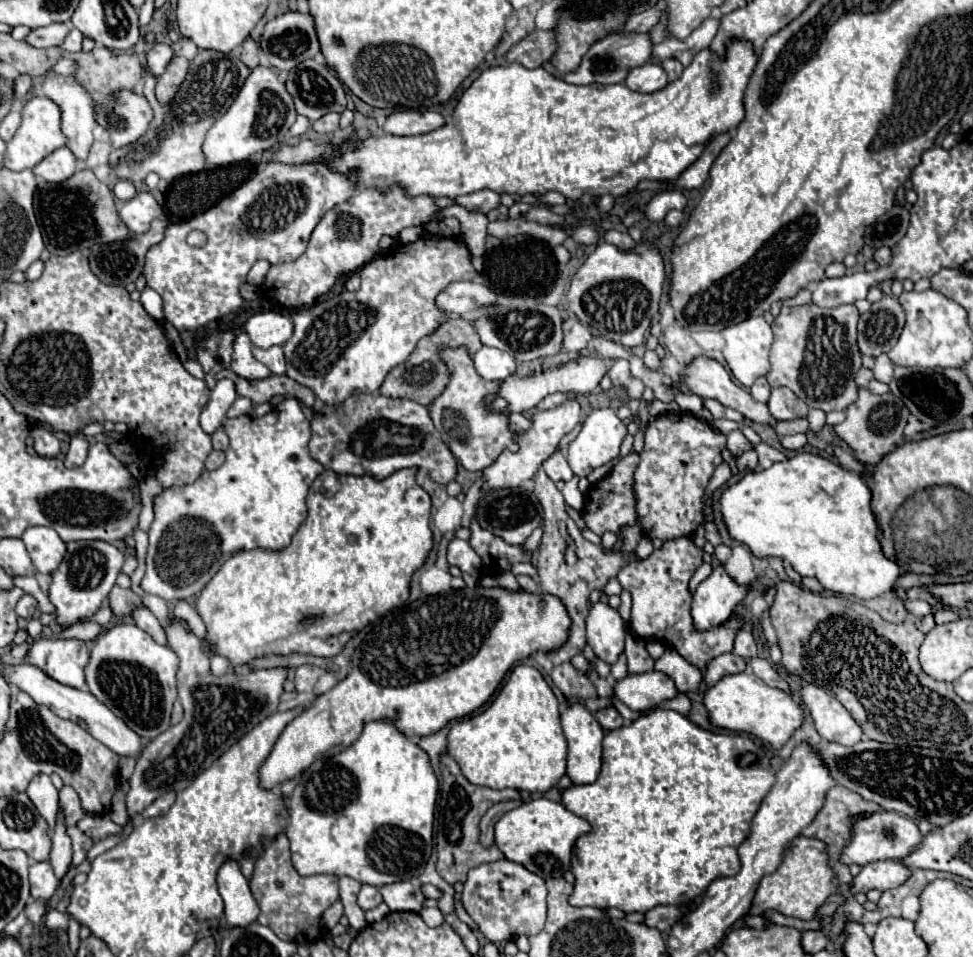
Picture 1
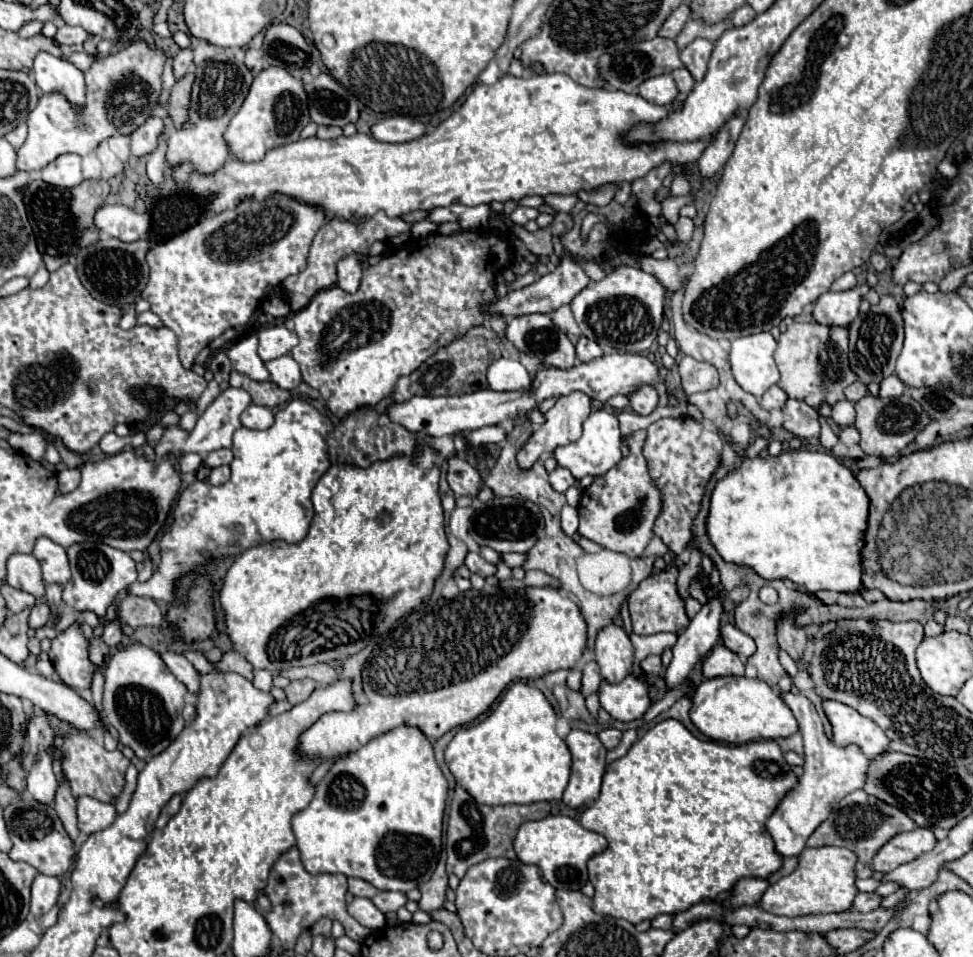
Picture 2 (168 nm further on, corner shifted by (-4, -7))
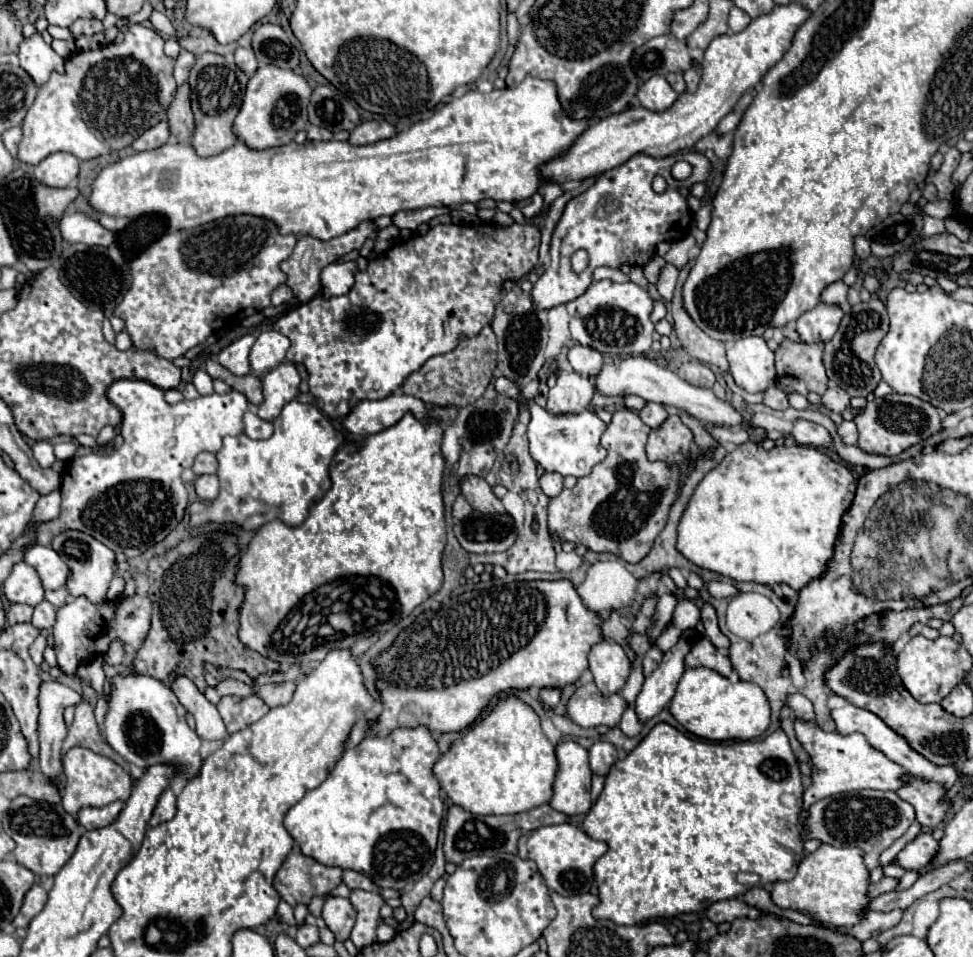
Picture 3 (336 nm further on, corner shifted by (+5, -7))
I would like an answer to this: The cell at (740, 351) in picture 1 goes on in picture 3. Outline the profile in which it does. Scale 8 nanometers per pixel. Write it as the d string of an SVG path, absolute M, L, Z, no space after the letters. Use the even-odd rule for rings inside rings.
M743 337L727 343L729 373L747 393L765 391L775 381L773 351L763 337Z

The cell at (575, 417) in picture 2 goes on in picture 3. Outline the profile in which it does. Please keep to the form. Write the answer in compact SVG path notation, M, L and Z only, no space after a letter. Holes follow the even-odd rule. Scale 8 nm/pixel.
M567 367L559 371L557 385L549 391L547 399L547 411L553 415L571 415L571 413L581 413L589 409L591 397L595 389L589 377L583 377L579 373L569 373Z

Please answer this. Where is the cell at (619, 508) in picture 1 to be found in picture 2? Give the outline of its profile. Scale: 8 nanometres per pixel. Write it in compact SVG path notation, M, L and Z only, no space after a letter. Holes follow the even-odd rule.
M634 431L624 437L630 453L618 461L604 475L594 477L592 485L582 491L578 515L578 533L604 549L626 553L628 557L640 557L654 537L654 521L662 513L662 493L648 473L646 459L642 455L642 445L646 441L646 431Z

